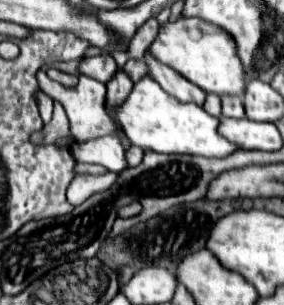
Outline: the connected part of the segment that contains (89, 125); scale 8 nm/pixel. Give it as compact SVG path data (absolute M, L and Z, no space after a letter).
M38 70L38 84L40 84L44 94L48 94L50 98L58 100L64 106L64 110L68 114L68 120L70 120L70 134L74 136L76 142L88 142L88 140L94 140L94 138L100 138L100 136L106 136L106 134L114 132L112 130L114 124L104 110L106 86L102 82L98 82L90 76L80 76L80 82L74 88L66 88L60 82L50 80L44 70Z

